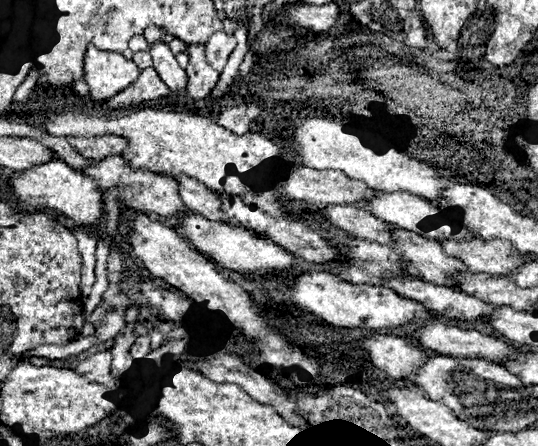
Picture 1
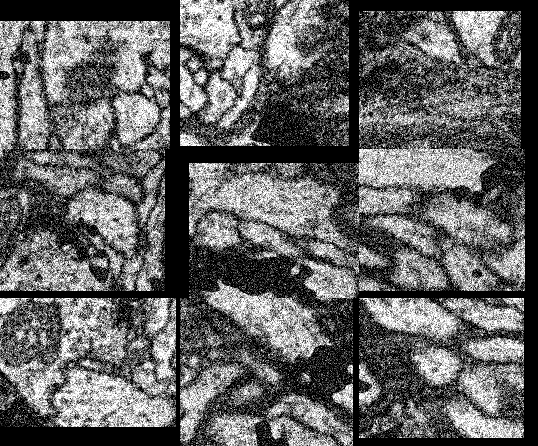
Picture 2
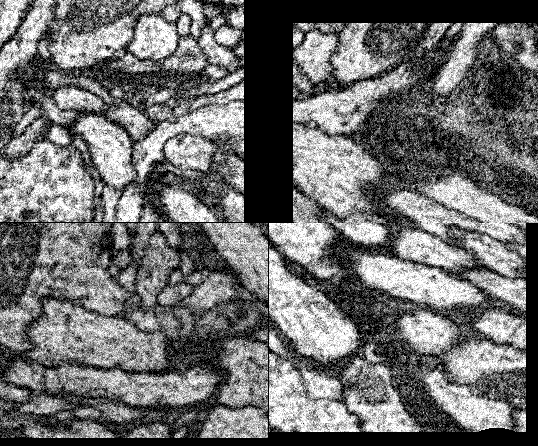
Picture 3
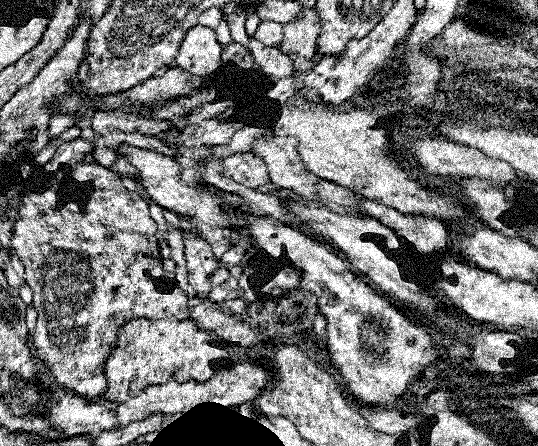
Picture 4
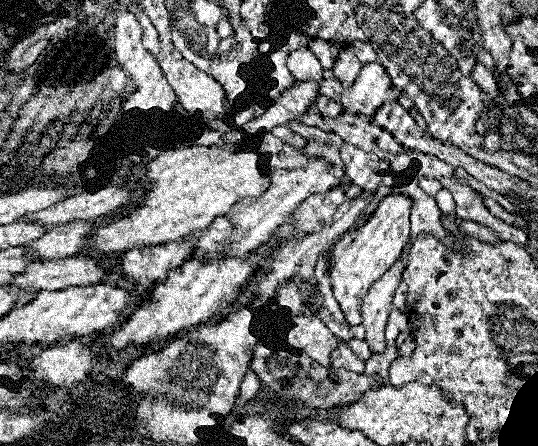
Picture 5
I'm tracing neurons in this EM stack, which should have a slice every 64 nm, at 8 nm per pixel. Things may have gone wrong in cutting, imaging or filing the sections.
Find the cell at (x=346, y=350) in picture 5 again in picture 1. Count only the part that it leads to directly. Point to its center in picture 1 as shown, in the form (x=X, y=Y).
(x=140, y=350)

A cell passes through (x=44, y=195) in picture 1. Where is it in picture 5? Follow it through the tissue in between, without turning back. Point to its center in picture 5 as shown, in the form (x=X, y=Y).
(x=357, y=259)

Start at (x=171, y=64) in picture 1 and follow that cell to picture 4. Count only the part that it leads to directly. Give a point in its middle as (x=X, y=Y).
(x=274, y=63)

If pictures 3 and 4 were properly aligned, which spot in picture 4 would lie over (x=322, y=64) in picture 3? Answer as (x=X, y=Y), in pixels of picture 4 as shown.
(x=308, y=32)

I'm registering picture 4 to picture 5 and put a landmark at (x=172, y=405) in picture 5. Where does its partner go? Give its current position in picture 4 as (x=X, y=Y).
(x=391, y=376)

